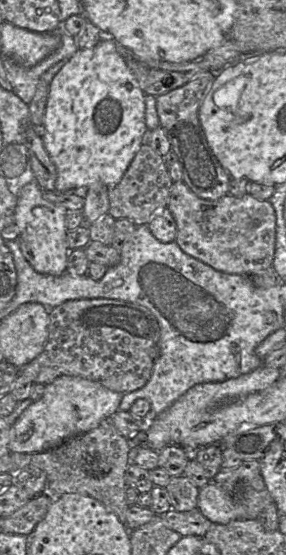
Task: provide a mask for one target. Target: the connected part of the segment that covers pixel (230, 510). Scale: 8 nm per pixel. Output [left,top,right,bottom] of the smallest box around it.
[197,482,244,524]

